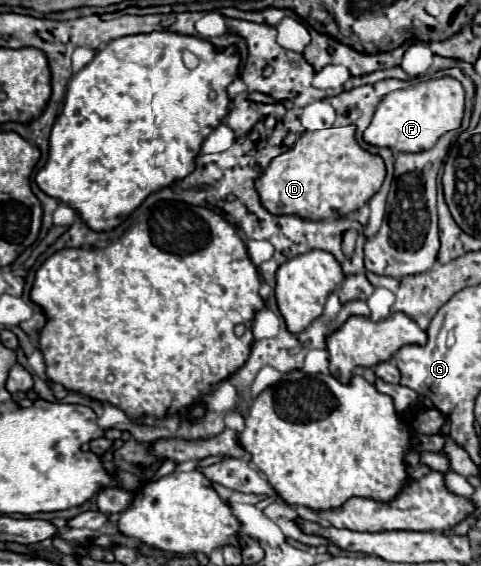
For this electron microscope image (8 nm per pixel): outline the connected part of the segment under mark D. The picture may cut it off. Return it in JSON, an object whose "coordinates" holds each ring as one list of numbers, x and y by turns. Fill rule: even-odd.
{"coordinates":[[354,125,304,131,296,145,270,161,256,179,262,205,274,215,298,215,304,219,338,219,356,211,380,189,386,169,380,155,372,155,356,143]]}

